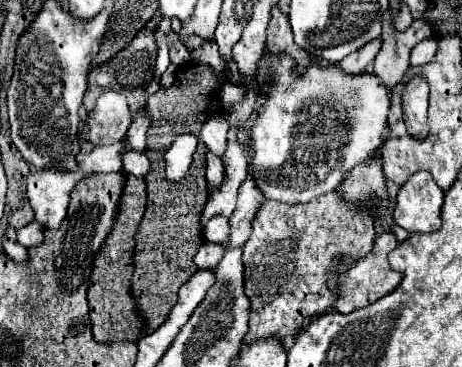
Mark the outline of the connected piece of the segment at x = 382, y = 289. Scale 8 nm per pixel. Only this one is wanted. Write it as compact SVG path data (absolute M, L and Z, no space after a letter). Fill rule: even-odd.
M392 232L380 234L380 236L374 240L372 252L370 252L366 258L358 260L344 276L338 276L338 286L334 288L334 290L338 290L338 294L340 294L340 298L338 298L336 304L334 304L334 308L336 308L338 312L350 314L350 312L354 312L354 310L358 310L358 308L366 308L366 306L370 306L372 302L376 302L378 298L390 294L390 292L400 284L402 274L396 272L396 270L392 270L392 268L390 268L390 262L388 262L388 254L390 254L396 246L398 246L398 240L396 240L396 236L394 236Z

